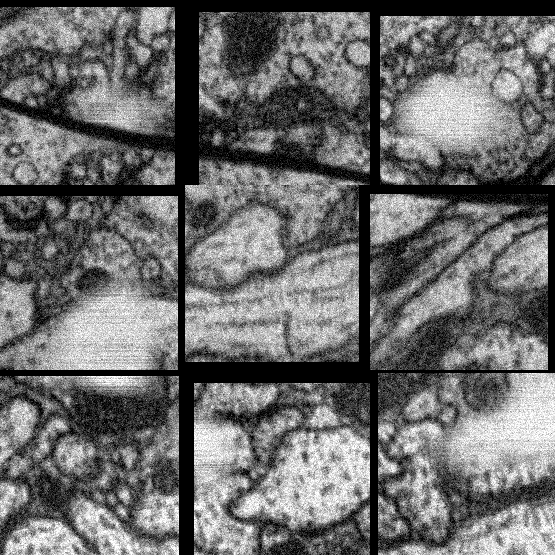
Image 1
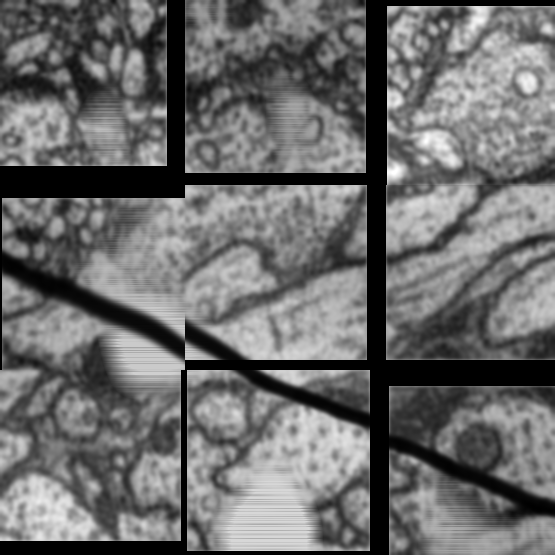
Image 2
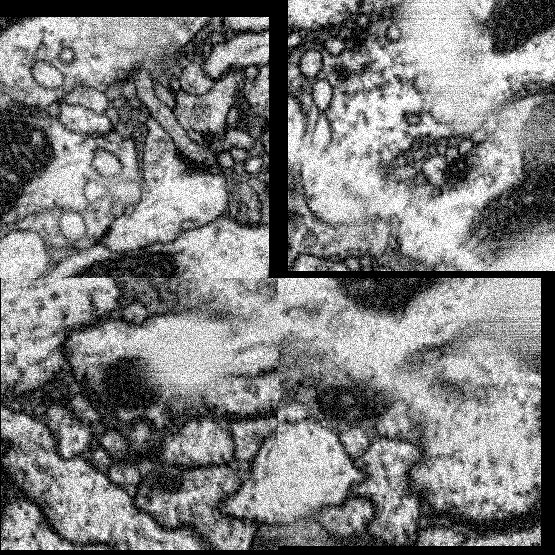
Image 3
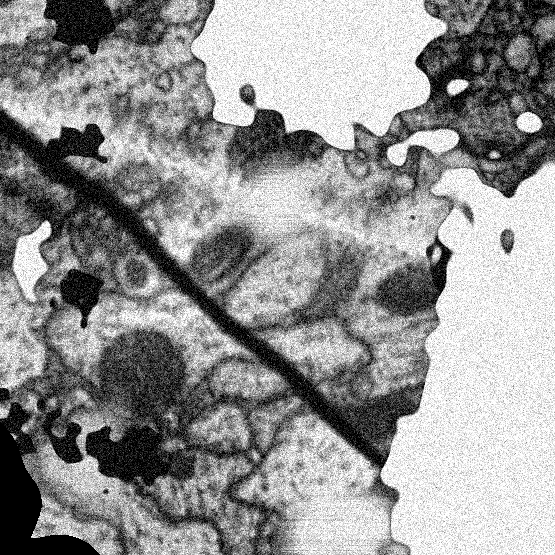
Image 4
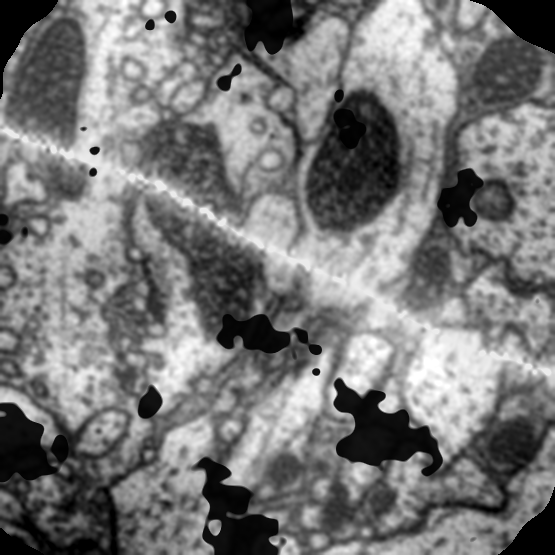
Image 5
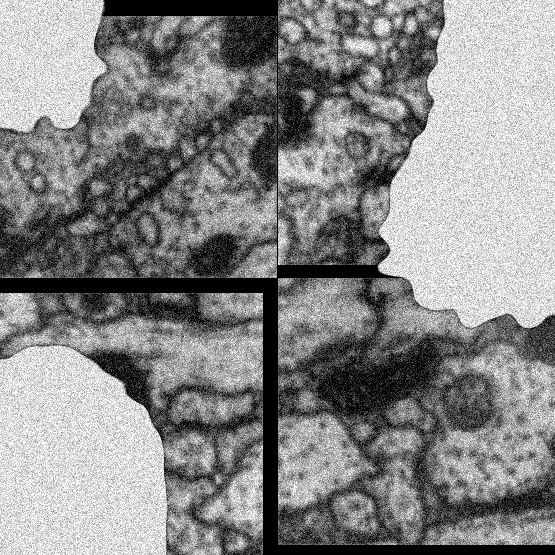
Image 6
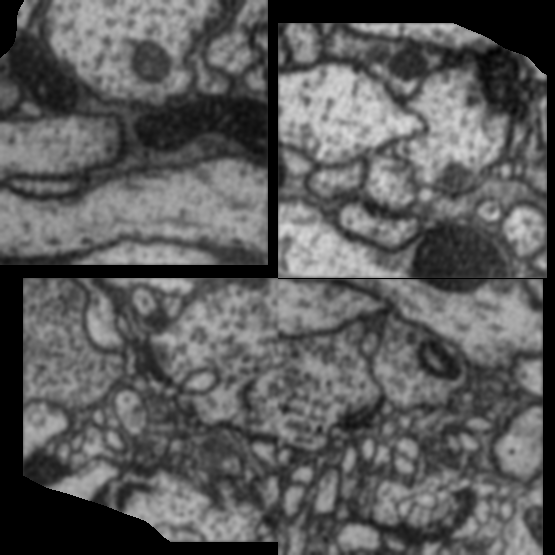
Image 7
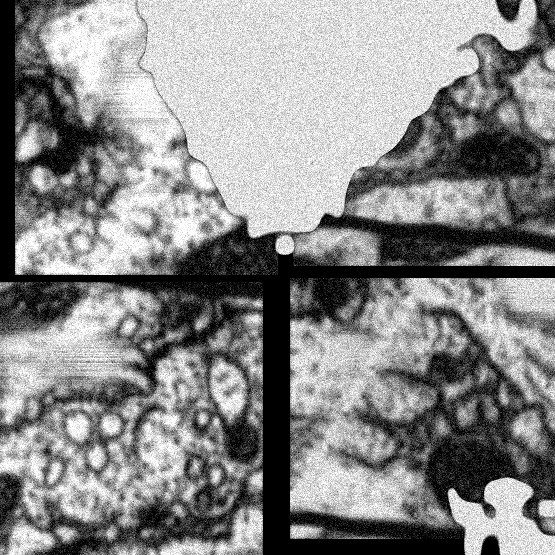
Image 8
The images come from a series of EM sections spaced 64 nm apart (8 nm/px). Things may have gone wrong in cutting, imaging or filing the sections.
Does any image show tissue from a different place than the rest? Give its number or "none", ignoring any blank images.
none

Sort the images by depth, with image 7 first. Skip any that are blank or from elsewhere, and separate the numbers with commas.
7, 2, 1, 6, 4, 8, 3, 5

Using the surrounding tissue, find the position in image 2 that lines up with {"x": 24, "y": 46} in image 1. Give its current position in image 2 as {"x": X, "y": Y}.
{"x": 28, "y": 8}

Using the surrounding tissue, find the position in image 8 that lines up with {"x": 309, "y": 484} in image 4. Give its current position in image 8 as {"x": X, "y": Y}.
{"x": 304, "y": 349}

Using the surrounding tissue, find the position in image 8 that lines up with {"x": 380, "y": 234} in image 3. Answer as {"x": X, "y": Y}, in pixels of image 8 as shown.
{"x": 182, "y": 323}

